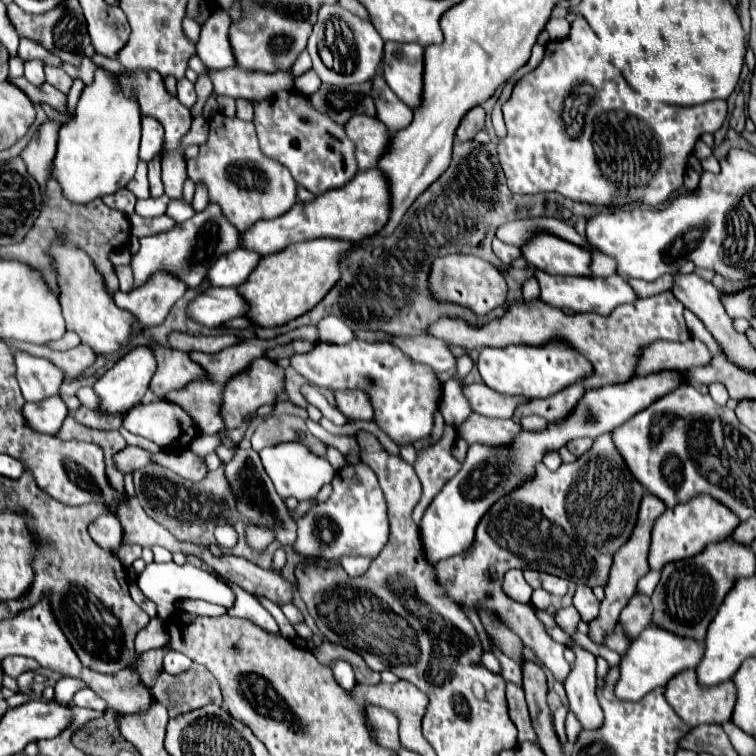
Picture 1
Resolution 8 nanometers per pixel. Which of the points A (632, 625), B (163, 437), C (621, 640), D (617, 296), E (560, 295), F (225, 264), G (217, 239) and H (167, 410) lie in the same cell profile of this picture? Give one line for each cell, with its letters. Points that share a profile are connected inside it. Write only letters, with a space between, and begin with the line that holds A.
A
B H
C
D E
F
G

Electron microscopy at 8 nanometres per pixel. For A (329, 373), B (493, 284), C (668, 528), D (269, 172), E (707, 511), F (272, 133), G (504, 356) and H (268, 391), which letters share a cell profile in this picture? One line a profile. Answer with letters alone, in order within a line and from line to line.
A
B
C E
D
F
G
H

